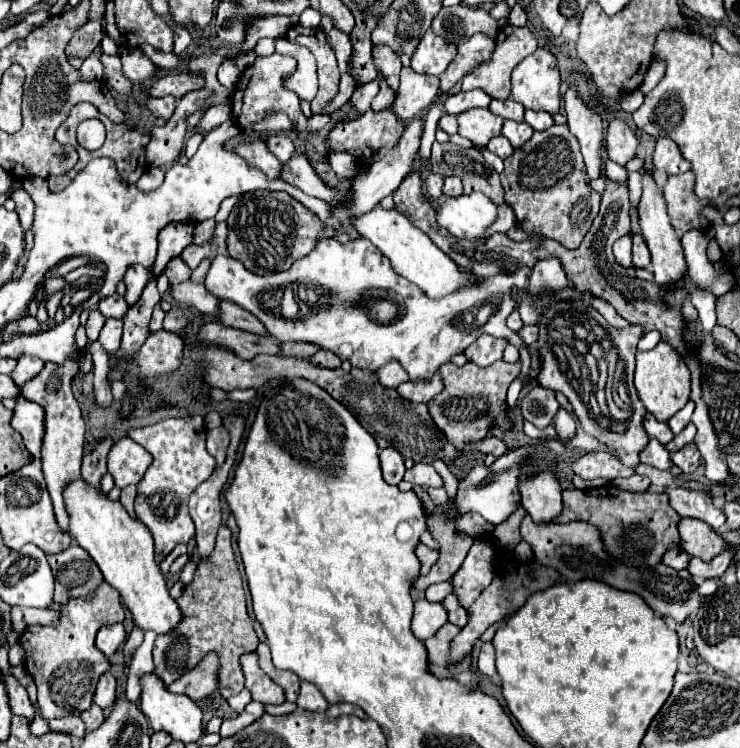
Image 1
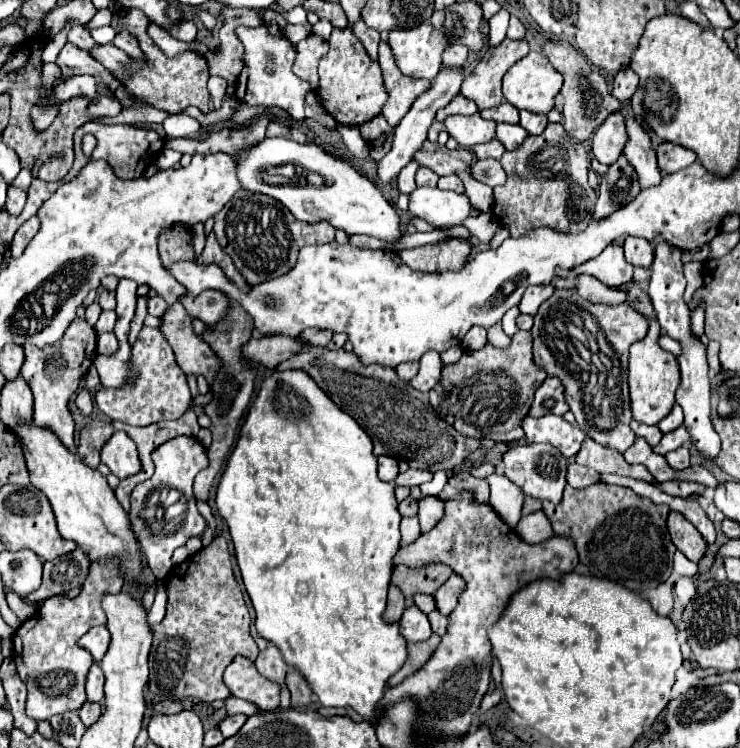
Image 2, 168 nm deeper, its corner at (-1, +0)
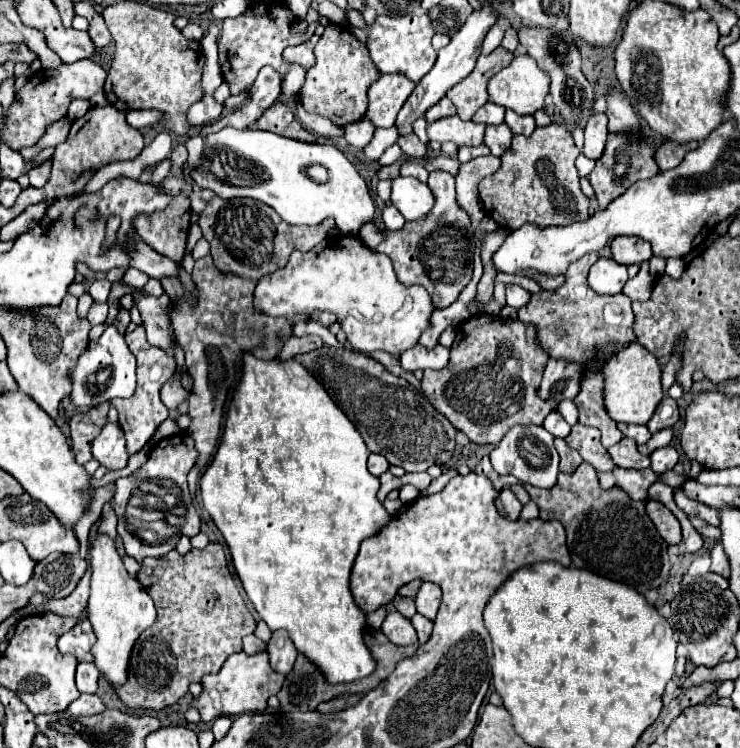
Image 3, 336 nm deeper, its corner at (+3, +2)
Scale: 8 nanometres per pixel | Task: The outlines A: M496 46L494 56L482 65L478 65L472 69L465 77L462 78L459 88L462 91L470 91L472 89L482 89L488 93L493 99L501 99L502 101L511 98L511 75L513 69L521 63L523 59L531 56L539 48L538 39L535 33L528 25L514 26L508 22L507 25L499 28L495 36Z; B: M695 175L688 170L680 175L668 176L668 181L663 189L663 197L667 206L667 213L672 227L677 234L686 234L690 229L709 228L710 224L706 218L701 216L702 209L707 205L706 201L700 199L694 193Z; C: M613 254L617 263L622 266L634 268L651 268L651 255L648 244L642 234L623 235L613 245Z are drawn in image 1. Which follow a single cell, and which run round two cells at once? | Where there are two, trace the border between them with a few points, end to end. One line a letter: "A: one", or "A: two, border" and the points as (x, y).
A: one
B: one
C: two, border (633, 234), (631, 236), (631, 262), (633, 265)

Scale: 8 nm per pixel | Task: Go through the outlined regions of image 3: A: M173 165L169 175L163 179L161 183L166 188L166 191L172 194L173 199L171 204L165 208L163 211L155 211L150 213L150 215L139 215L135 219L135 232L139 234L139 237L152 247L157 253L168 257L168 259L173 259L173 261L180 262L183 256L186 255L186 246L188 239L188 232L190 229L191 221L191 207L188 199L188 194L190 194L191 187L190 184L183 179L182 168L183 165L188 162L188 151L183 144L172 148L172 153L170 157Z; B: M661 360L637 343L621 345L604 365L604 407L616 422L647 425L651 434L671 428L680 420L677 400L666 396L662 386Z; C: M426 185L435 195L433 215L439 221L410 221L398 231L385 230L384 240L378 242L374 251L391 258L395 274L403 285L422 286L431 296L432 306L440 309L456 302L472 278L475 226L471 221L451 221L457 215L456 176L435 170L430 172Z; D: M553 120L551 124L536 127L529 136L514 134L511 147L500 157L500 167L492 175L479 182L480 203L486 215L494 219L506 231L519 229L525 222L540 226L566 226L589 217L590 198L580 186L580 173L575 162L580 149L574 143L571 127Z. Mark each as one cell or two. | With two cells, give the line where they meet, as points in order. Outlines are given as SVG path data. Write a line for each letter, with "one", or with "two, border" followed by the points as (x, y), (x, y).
A: one
B: two, border (665, 395), (658, 402), (647, 424)
C: one
D: one

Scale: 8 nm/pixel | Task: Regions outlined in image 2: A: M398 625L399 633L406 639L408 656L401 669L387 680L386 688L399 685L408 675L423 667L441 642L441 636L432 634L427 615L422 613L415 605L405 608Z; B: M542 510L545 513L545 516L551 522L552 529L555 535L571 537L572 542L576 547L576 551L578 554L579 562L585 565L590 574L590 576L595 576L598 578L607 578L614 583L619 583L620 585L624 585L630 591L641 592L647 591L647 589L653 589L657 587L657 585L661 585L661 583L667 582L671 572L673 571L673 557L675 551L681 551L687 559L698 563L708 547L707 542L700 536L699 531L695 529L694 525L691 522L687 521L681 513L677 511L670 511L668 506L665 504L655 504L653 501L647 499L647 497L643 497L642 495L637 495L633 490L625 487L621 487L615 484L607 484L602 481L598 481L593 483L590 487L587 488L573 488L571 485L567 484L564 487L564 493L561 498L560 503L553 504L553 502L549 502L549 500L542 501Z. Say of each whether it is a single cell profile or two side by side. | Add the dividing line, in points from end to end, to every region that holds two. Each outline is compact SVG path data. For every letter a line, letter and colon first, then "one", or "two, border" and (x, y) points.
A: two, border (431, 633), (424, 640), (406, 642)
B: two, border (669, 509), (666, 514), (666, 529), (670, 540), (678, 549)

